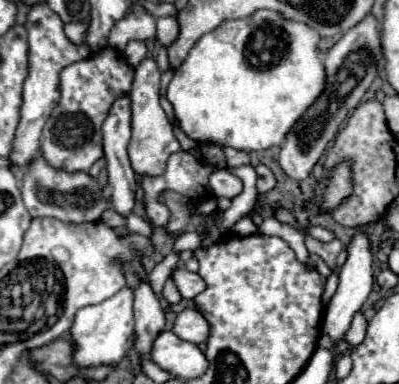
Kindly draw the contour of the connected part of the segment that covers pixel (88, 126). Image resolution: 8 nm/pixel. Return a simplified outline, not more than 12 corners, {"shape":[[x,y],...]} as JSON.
{"shape":[[105,46],[61,72],[41,154],[89,170],[135,70]]}

